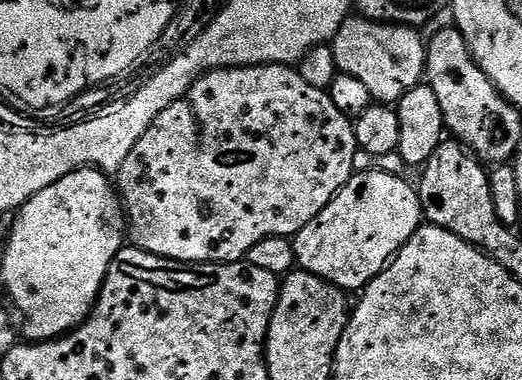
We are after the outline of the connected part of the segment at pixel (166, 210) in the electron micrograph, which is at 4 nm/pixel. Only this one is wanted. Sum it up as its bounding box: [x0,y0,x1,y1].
[116,62,358,262]

